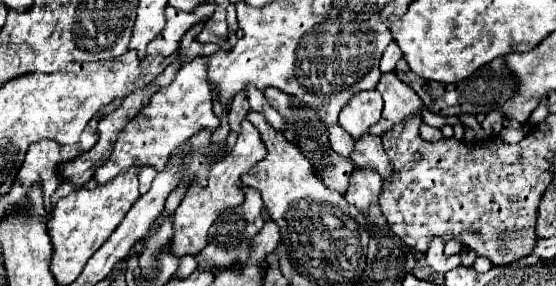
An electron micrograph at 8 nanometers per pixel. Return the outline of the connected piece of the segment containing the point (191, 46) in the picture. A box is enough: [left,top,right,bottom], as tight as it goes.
[181,24,221,60]

